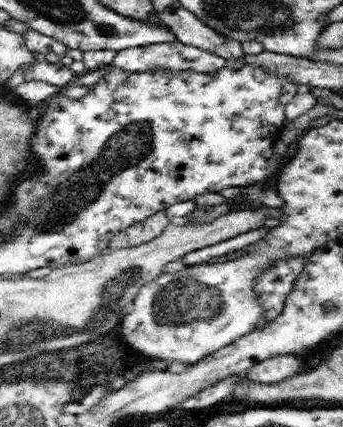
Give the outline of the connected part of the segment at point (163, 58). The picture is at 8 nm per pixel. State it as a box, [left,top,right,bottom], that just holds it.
[113,42,226,72]

